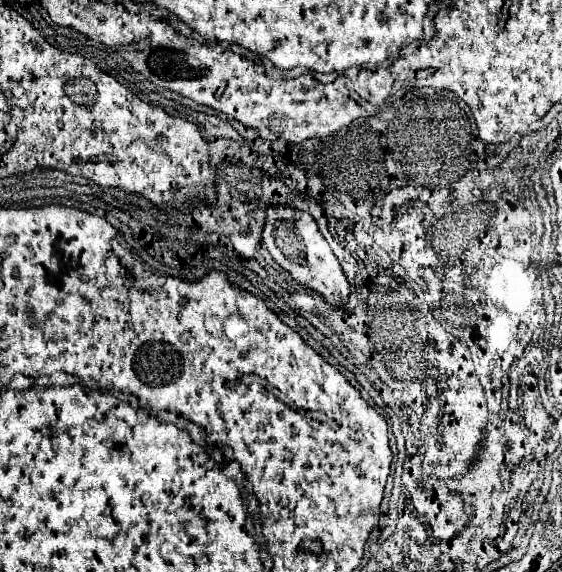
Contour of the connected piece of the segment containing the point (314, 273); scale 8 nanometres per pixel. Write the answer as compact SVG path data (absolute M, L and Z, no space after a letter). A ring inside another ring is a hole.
M269 204L265 210L263 244L267 246L273 260L281 264L281 268L285 268L299 284L319 292L329 304L337 306L349 296L349 284L339 266L339 260L331 252L327 240L319 232L315 218L309 216L309 212L281 204Z

